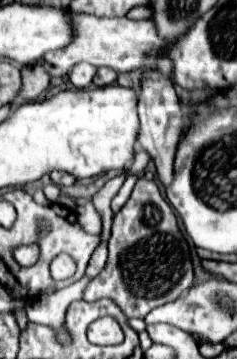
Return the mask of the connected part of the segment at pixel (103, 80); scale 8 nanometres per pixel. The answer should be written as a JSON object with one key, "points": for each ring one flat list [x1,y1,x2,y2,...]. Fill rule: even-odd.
{"points":[[98,68,96,74,94,74,94,86,102,88,102,86,110,86,116,82,116,72,110,70,110,68]]}

